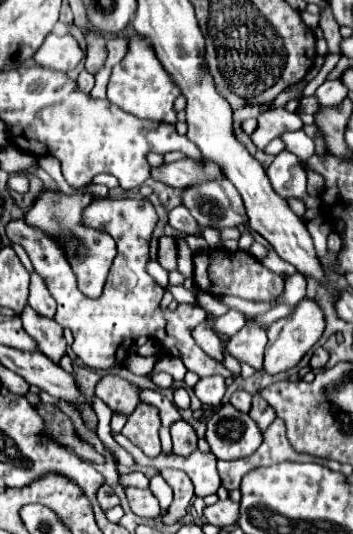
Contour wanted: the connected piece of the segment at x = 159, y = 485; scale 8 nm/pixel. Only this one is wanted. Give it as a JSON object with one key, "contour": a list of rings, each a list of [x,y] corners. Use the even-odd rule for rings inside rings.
{"contour":[[[156,474],[156,476],[150,480],[150,490],[152,490],[152,494],[158,498],[162,512],[166,512],[166,510],[170,508],[170,504],[172,504],[172,498],[174,498],[172,488],[166,484],[166,480],[164,480],[160,474]]]}

